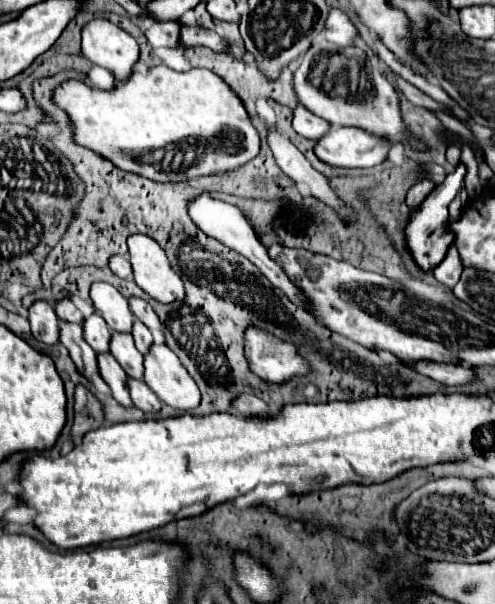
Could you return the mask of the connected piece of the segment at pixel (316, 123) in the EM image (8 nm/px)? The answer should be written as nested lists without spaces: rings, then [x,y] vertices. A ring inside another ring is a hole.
[[[298,105],[298,107],[294,109],[292,127],[294,127],[294,131],[300,133],[302,137],[306,137],[306,139],[316,139],[316,141],[318,141],[320,137],[324,137],[324,135],[328,133],[330,123],[324,121],[324,119],[320,119],[318,115],[310,113],[304,105]]]

